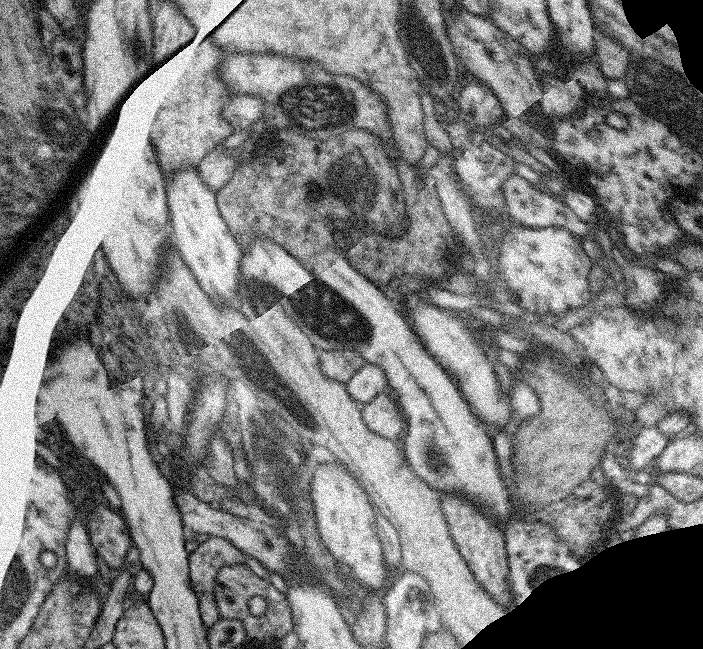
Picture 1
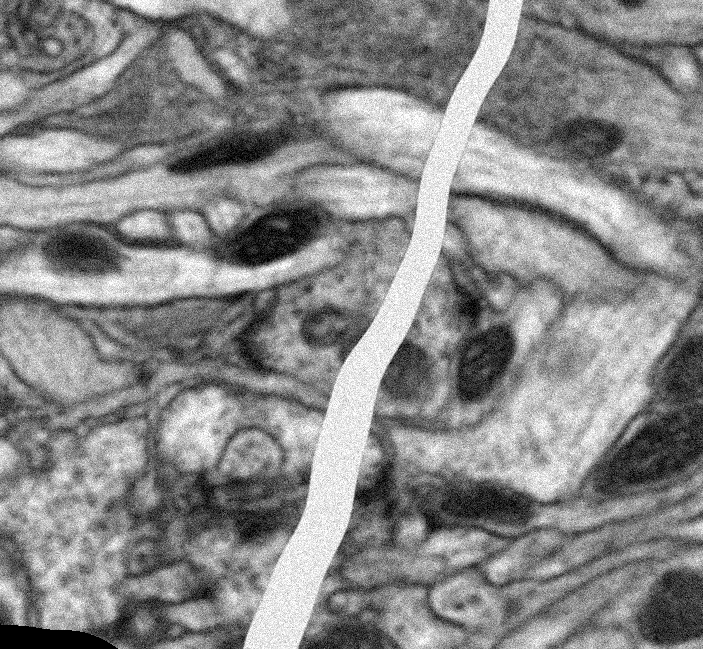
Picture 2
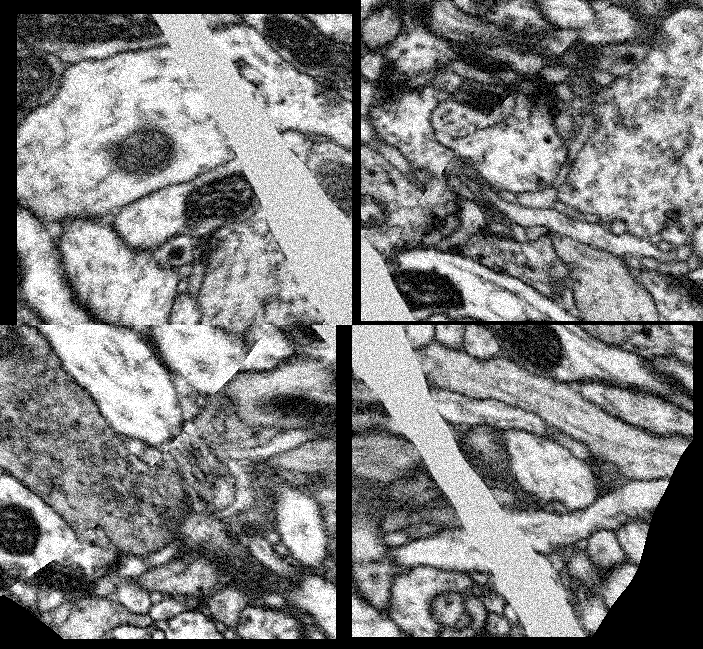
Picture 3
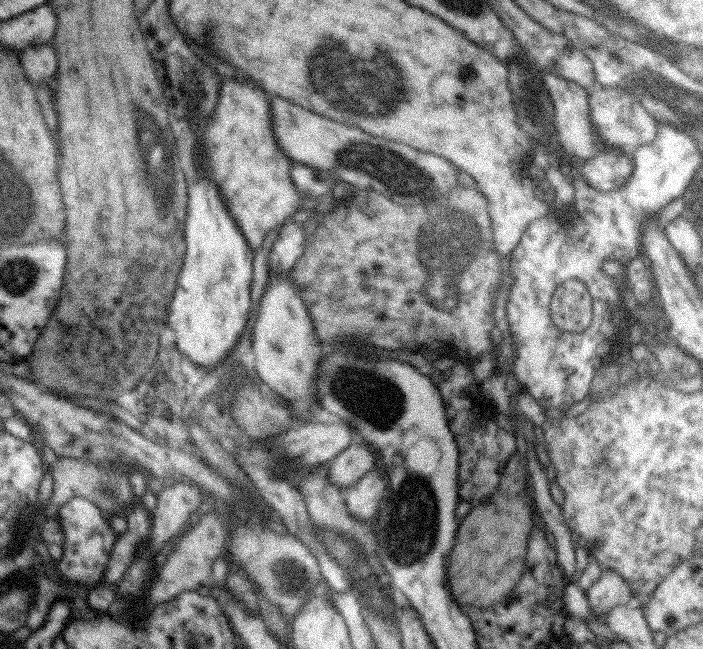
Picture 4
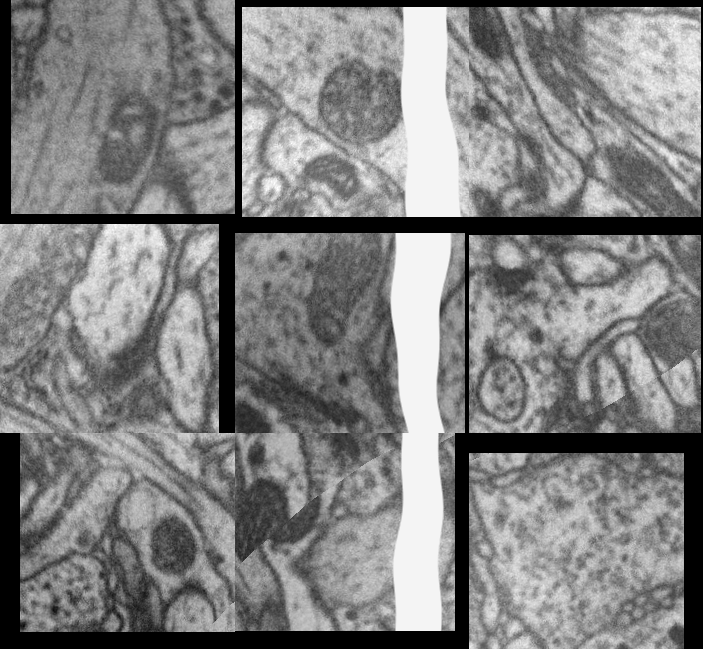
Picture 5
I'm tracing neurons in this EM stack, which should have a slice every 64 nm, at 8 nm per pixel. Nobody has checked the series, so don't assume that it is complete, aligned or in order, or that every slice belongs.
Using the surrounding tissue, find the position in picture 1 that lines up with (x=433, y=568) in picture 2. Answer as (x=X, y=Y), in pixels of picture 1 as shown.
(x=506, y=56)

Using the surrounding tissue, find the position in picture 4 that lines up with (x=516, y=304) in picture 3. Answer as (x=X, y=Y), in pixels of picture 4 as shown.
(x=428, y=464)

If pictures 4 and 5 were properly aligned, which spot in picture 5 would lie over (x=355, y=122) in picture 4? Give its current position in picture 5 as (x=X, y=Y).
(x=340, y=139)

